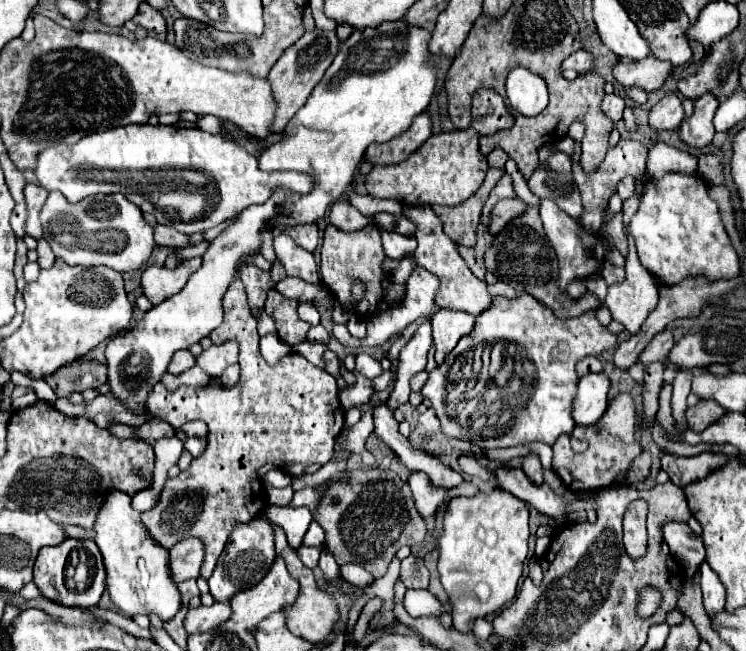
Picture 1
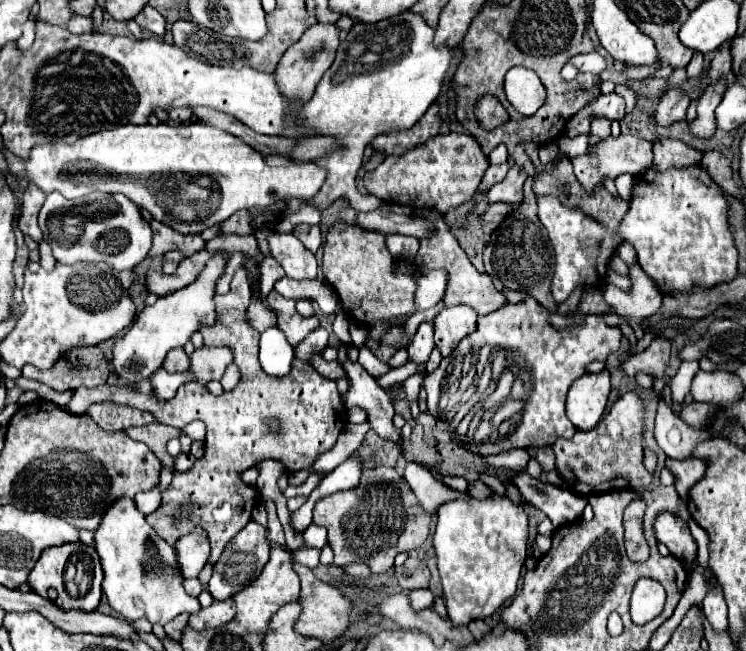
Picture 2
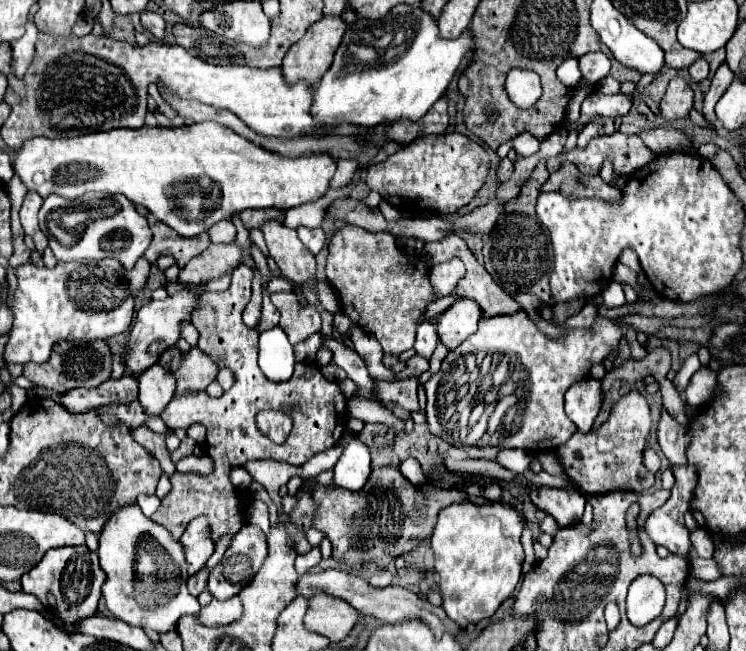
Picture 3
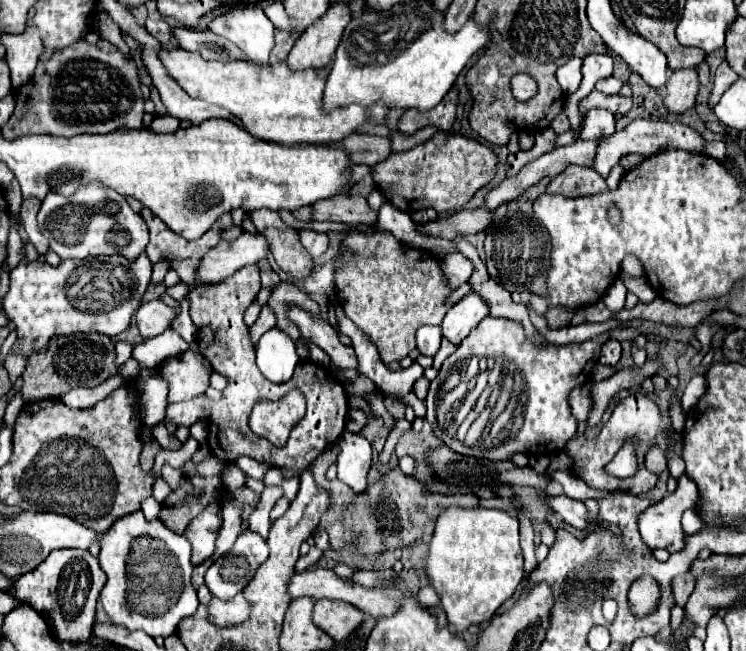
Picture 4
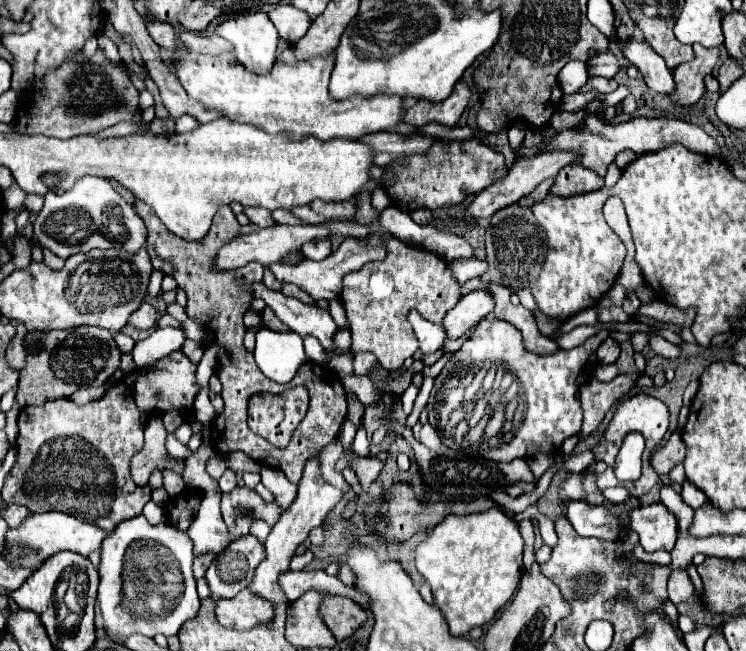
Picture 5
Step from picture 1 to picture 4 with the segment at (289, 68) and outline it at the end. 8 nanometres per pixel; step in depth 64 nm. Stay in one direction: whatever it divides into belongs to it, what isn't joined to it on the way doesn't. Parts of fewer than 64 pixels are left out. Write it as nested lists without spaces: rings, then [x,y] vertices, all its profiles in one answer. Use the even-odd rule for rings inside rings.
[[[336,2],[328,8],[320,20],[310,24],[302,36],[296,40],[292,52],[288,54],[288,66],[292,70],[322,68],[332,62],[332,56],[340,44],[342,32],[352,18],[348,2]]]

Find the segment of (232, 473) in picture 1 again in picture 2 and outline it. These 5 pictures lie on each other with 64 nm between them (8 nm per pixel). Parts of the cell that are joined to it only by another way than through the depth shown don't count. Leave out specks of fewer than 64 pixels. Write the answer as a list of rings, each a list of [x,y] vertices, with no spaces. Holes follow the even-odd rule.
[[[238,268],[230,292],[226,296],[214,296],[216,324],[200,328],[204,346],[228,346],[232,348],[234,364],[240,370],[240,382],[234,390],[212,396],[206,386],[195,382],[182,384],[176,396],[168,402],[156,402],[148,382],[140,384],[102,384],[94,388],[76,388],[66,408],[74,414],[84,414],[92,404],[116,402],[128,404],[140,410],[148,410],[158,422],[184,428],[192,420],[206,424],[206,452],[192,470],[174,472],[172,484],[162,492],[162,504],[146,520],[156,532],[176,544],[176,540],[188,534],[198,522],[204,526],[210,538],[212,554],[210,562],[218,562],[224,546],[250,522],[250,512],[260,504],[260,494],[240,482],[240,472],[252,468],[262,460],[280,460],[290,472],[308,468],[318,454],[330,450],[336,444],[338,434],[346,424],[346,408],[334,380],[322,378],[310,362],[294,360],[292,372],[284,378],[270,378],[264,374],[258,362],[258,334],[246,320],[246,308],[250,304],[250,284],[244,268]],[[276,416],[282,422],[280,436],[274,436],[266,426],[266,420]]]

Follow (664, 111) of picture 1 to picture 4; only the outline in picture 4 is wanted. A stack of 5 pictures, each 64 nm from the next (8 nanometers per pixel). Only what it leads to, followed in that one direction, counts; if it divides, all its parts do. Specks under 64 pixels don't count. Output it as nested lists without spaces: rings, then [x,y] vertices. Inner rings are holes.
[[[694,66],[674,70],[666,86],[666,96],[664,96],[666,108],[676,114],[686,112],[696,104],[698,88],[700,88],[700,80],[698,80],[698,70]]]

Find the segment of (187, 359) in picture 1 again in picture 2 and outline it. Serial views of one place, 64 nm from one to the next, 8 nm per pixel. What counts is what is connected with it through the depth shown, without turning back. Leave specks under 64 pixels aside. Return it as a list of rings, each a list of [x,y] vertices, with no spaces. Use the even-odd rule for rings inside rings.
[[[182,348],[170,350],[162,368],[168,370],[168,372],[184,372],[188,368],[188,354]]]

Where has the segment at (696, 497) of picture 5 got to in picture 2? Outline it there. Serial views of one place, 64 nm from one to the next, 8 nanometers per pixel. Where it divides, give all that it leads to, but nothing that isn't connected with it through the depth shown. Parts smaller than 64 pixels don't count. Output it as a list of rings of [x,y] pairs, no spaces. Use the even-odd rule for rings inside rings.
[[[688,458],[688,460],[666,460],[666,468],[676,476],[676,490],[680,494],[688,494],[688,490],[704,476],[704,460]],[[660,512],[654,520],[654,534],[660,544],[666,544],[670,554],[678,560],[688,562],[688,568],[696,560],[696,544],[690,536],[688,524],[680,520],[680,516],[672,516],[672,512]]]

